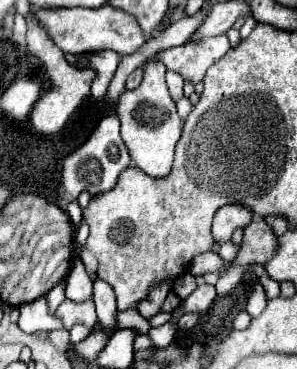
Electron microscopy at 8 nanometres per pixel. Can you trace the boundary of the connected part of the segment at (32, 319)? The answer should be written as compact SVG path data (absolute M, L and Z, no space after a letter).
M40 297L32 303L22 303L18 309L20 309L18 325L26 333L52 331L52 329L62 329L64 327L62 319L56 317L56 313L50 313L46 297Z

